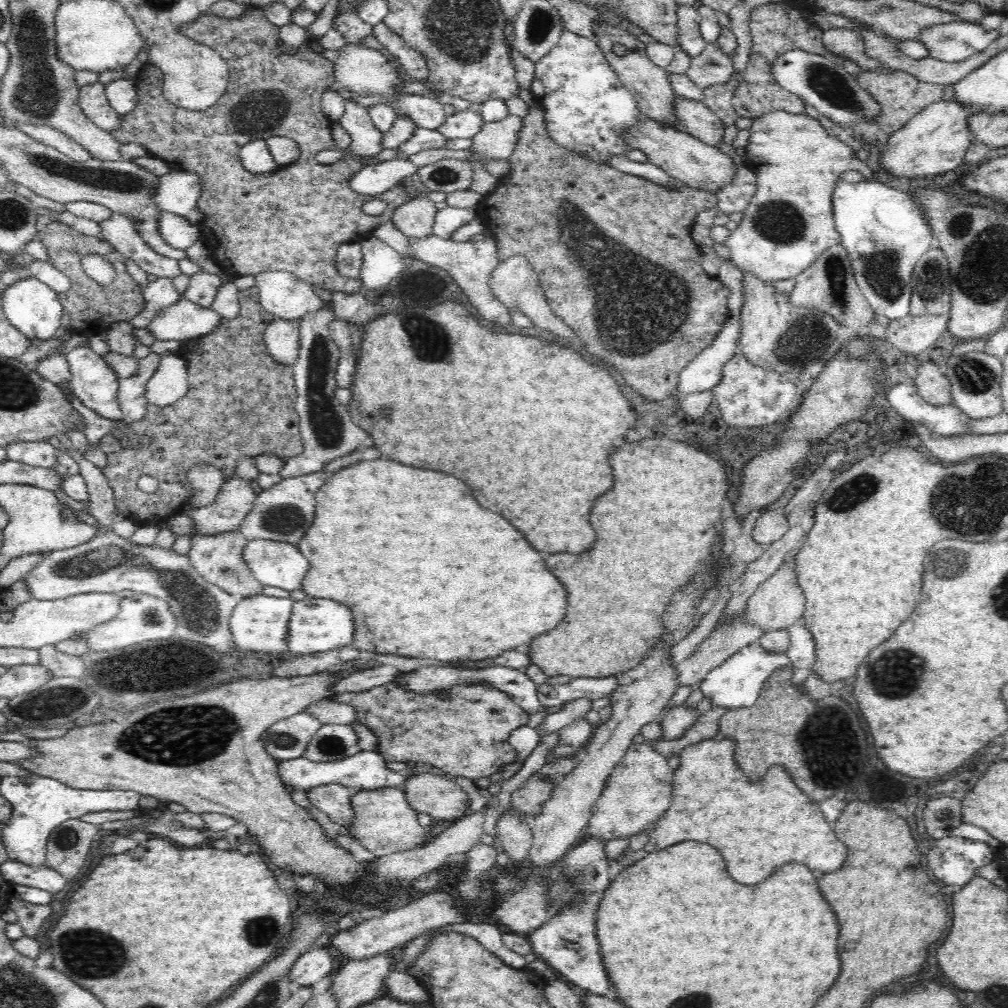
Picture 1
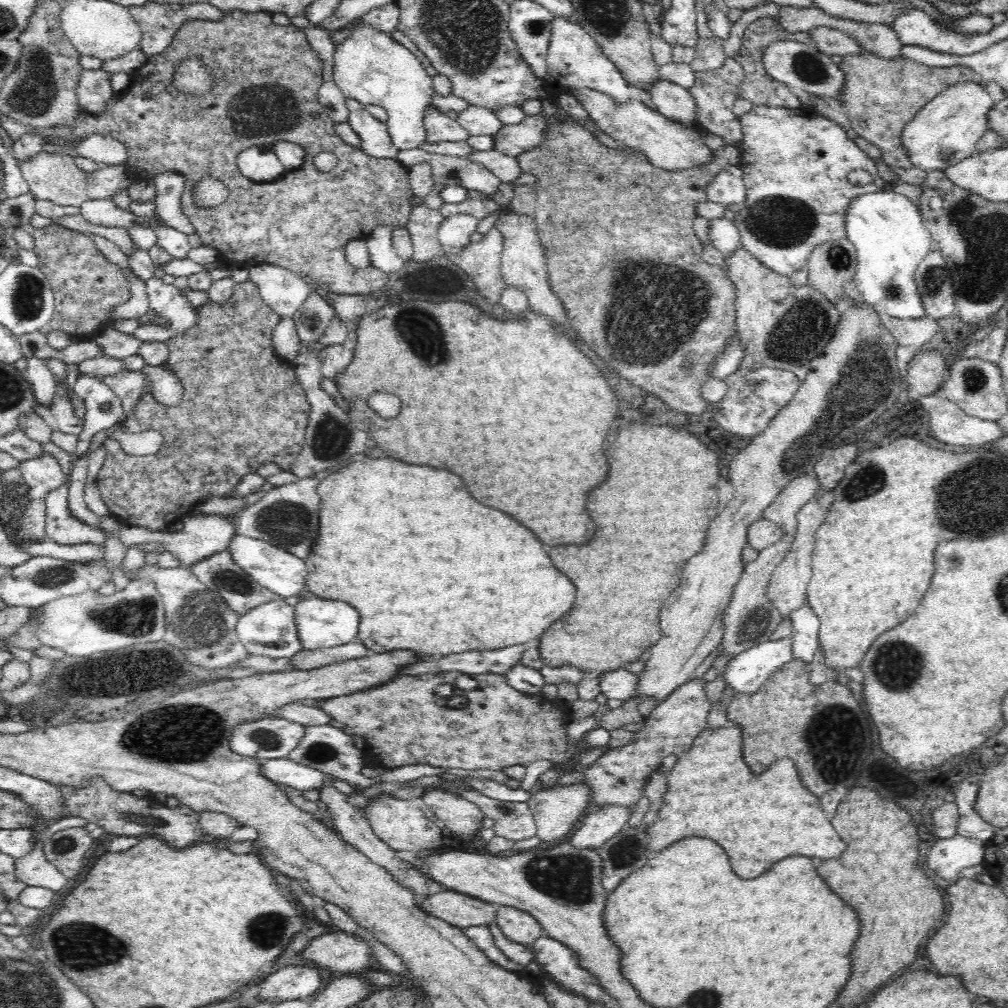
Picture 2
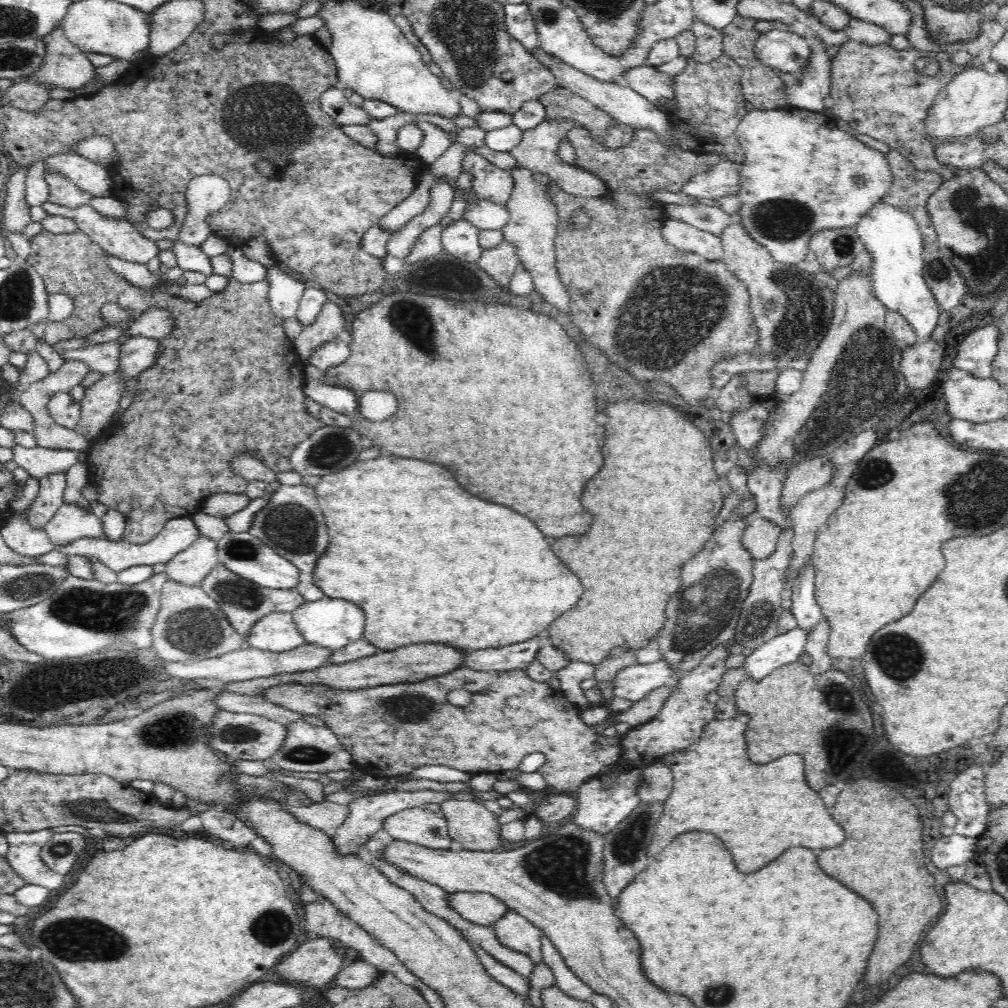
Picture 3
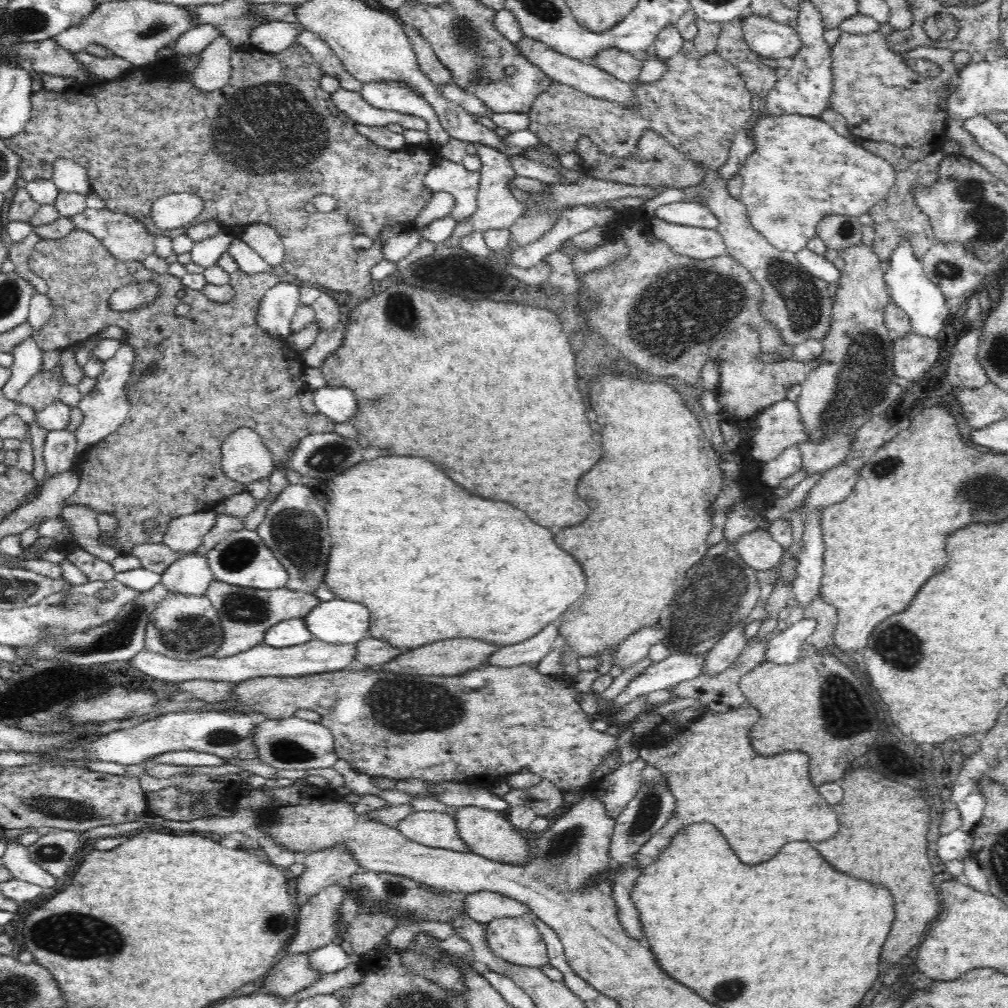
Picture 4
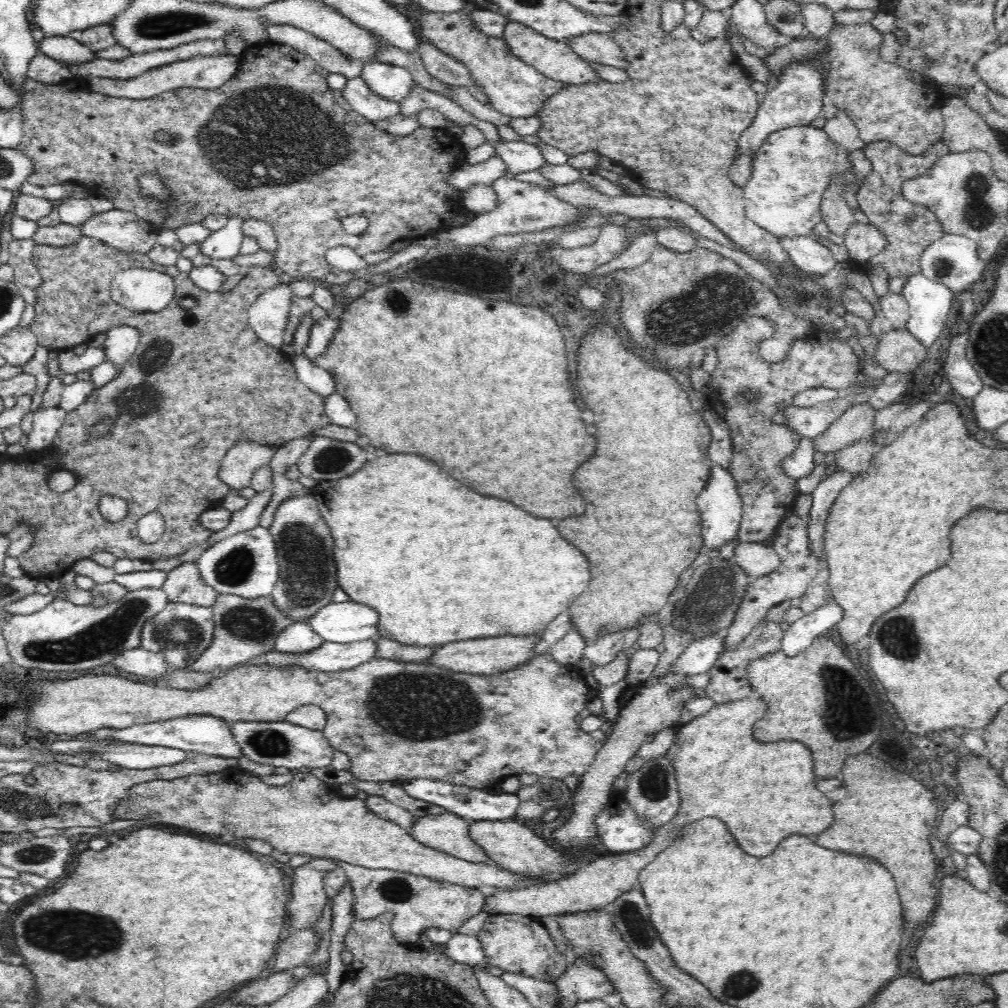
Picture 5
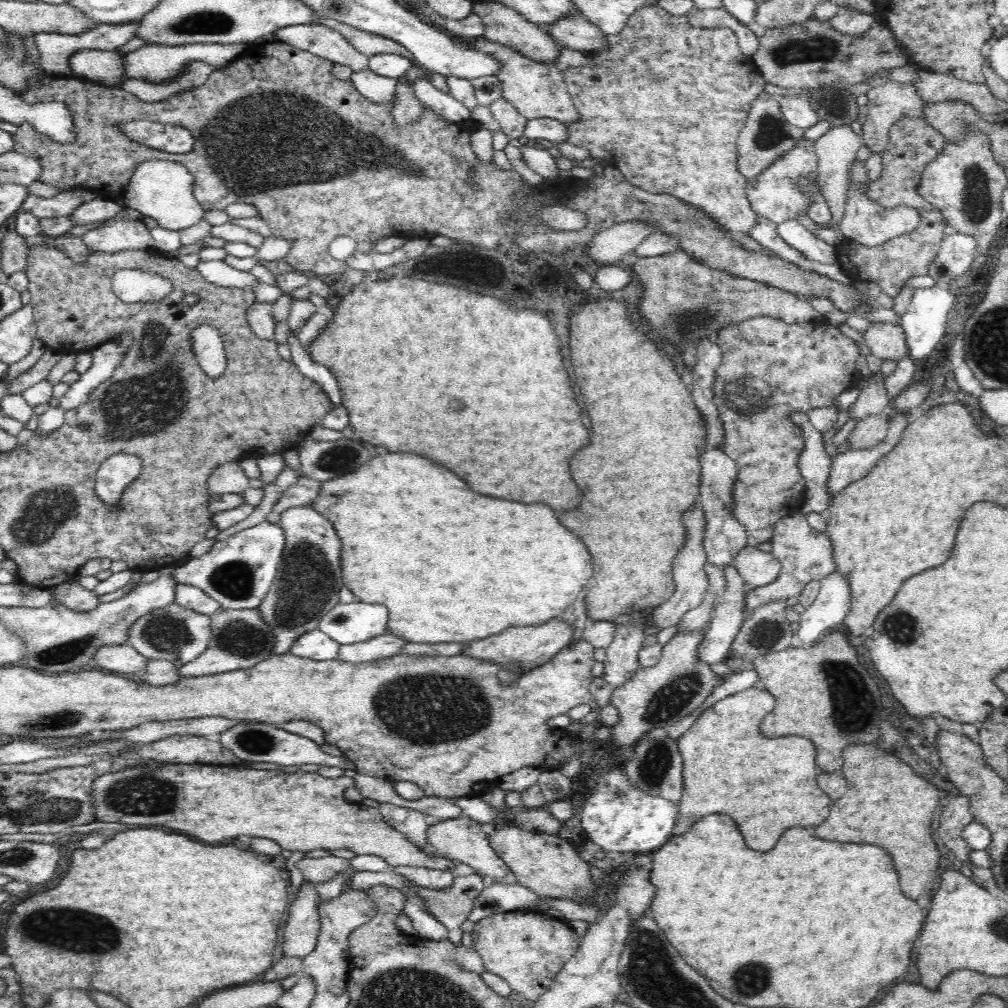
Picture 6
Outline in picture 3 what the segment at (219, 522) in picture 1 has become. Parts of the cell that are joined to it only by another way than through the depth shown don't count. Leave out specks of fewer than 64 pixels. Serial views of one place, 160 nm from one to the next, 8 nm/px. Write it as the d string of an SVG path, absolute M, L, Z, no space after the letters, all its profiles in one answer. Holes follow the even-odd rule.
M65 502L46 524L45 529L50 540L59 547L78 538L99 539L104 532L104 525L92 511ZM200 535L185 551L166 563L168 578L184 585L201 586L202 580L219 563L217 542Z

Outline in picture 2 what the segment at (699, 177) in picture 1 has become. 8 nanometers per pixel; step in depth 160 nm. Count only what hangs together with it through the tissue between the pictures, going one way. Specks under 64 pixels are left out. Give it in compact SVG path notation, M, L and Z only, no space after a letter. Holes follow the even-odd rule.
M576 88L572 91L600 131L616 140L616 144L637 150L654 166L664 170L678 171L712 162L713 150L704 144L700 132L681 123L670 121L662 113L656 111L648 101L630 100L626 104L618 104L611 96L598 92L596 89L582 88L579 90Z

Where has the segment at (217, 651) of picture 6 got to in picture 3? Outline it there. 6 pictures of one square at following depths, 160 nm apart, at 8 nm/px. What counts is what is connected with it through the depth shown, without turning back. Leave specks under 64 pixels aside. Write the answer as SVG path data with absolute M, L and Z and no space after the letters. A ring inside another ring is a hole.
M220 562L210 571L210 574L204 577L201 587L204 592L217 601L220 610L226 615L232 627L244 637L244 640L247 638L250 627L257 620L260 620L261 616L266 616L272 611L293 613L296 608L306 604L305 598L294 588L292 590L278 590L263 587L232 573Z

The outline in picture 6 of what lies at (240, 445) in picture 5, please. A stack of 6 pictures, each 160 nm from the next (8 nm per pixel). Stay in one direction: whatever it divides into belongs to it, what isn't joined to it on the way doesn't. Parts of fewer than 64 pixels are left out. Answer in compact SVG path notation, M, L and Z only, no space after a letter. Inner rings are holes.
M241 460L226 462L208 476L208 491L213 494L243 494L249 487L249 478L241 470Z

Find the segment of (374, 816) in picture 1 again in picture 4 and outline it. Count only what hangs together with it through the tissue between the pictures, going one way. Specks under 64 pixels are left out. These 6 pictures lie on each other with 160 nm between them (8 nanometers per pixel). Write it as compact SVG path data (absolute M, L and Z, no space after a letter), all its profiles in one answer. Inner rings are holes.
M414 812L398 822L398 831L409 840L431 848L466 852L452 812Z

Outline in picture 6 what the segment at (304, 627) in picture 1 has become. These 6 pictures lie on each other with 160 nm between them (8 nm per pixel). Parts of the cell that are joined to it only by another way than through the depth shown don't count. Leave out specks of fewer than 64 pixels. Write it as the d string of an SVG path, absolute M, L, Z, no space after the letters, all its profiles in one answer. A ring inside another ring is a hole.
M338 604L320 619L321 630L338 644L354 644L380 636L387 630L389 610L384 604Z

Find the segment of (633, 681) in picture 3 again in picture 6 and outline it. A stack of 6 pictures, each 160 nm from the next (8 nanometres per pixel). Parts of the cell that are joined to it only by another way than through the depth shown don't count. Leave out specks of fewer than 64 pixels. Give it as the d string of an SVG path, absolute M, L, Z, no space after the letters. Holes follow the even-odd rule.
M732 563L723 569L727 578L726 592L697 650L699 660L710 665L727 658L733 640L747 617L745 594L748 587Z

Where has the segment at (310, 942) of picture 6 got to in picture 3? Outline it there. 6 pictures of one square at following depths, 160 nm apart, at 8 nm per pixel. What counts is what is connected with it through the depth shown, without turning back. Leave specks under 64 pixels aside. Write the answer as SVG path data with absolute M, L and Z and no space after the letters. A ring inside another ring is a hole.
M393 790L386 791L384 793L364 795L356 798L354 802L350 802L350 813L348 814L345 822L336 830L334 834L333 842L337 852L340 855L353 855L356 854L362 858L366 863L371 864L371 856L366 849L366 842L384 828L384 820L388 816L392 816L396 812L405 810L405 808L414 808L426 806L428 803L442 804L449 799L457 799L466 801L477 801L480 802L479 798L470 792L448 792L448 791L434 791L434 790L418 790L418 791L401 791Z

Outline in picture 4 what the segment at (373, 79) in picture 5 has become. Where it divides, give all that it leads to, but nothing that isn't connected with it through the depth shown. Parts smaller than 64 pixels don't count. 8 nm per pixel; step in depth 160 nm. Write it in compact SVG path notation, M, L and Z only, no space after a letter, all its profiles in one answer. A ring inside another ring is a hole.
M366 82L360 93L374 108L398 111L424 119L428 123L426 131L431 144L441 146L448 142L450 135L441 126L438 113L419 92L412 90L405 82Z

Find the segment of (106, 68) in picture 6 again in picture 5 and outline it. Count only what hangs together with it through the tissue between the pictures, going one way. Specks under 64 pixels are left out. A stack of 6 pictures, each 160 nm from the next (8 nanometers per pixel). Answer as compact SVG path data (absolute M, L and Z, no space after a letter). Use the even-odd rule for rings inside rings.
M70 35L44 37L39 42L39 52L56 59L66 68L96 59L92 50Z

